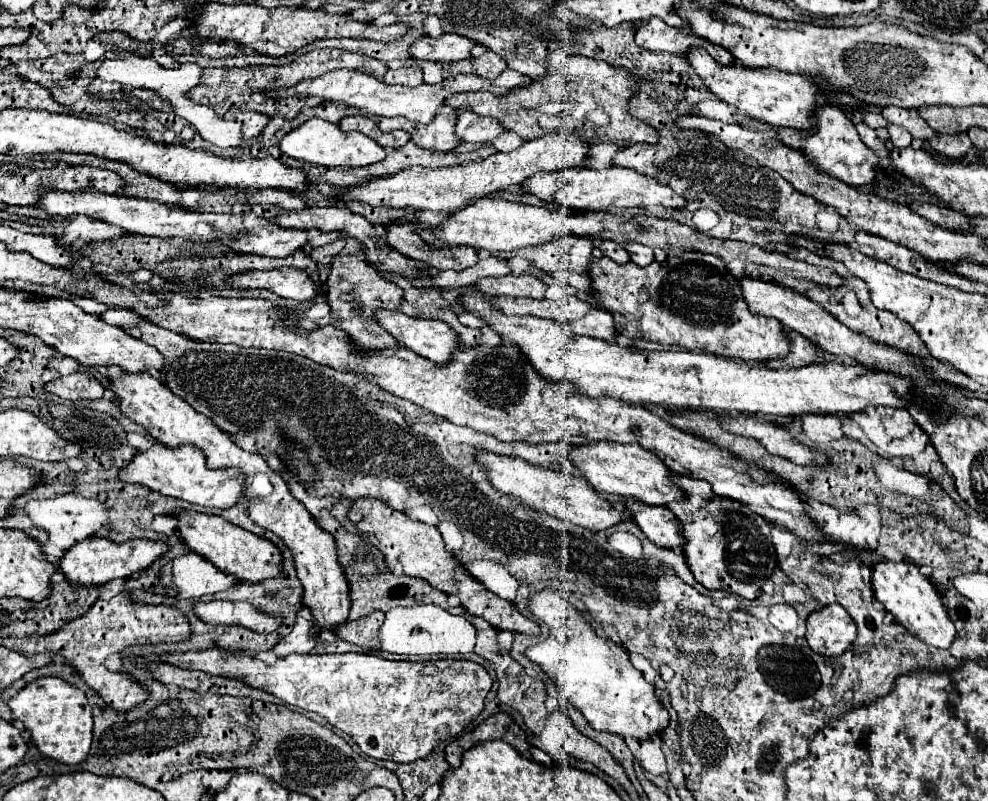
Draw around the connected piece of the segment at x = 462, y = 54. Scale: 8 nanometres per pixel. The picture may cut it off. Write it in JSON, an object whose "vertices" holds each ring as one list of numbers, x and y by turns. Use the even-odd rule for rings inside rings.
{"vertices":[[442,34,438,38,422,36,410,44,408,54,416,60,436,60,436,62,454,62,470,58,472,40,458,34]]}

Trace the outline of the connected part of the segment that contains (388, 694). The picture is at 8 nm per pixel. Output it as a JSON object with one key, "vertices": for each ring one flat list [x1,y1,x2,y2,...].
{"vertices":[[192,650,184,654,170,654,162,658,170,664,182,668,198,668,206,674,244,678,250,686,272,692,276,698,290,706,318,712,328,718,328,722,360,746,362,754,370,758,384,758,394,762,412,762,424,758,432,748,444,740,458,736,484,708,484,698,492,686,492,678,484,666,468,660,430,660,430,662,396,662,384,660,376,654,290,654,278,658,276,664,264,664,254,654,246,652,222,652,212,650]]}

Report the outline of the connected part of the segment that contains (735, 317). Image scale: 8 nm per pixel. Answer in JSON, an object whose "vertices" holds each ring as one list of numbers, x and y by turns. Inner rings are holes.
{"vertices":[[686,252,668,256,664,262,652,262,648,266,636,266,634,262,616,264,612,258,598,258,588,268,594,280,594,290,598,290,598,306,606,308,614,316,618,334,628,338,644,338,660,344,678,344,692,352,708,352,742,360,770,360,786,356,788,342,784,332,780,332,780,322,776,318,766,318,752,314,744,296,740,280,734,278,726,264,710,254,698,254,696,260,686,262]]}

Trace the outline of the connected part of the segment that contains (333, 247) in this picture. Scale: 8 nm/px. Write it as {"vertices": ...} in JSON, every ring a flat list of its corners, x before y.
{"vertices":[[336,240,336,242,332,242,332,244,326,244,326,246,320,246,320,248,314,248,310,256,312,256,312,260,314,260,316,264,330,264,332,258,334,258,336,254,342,252,344,246,346,246,346,240]]}

